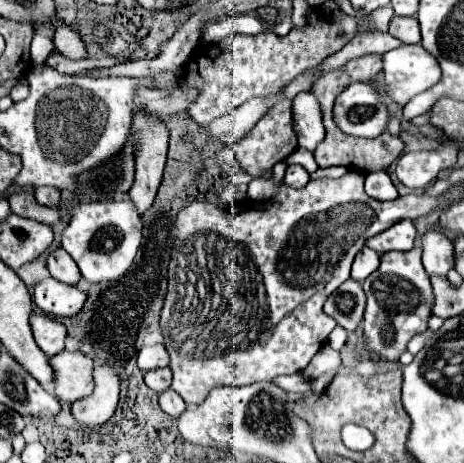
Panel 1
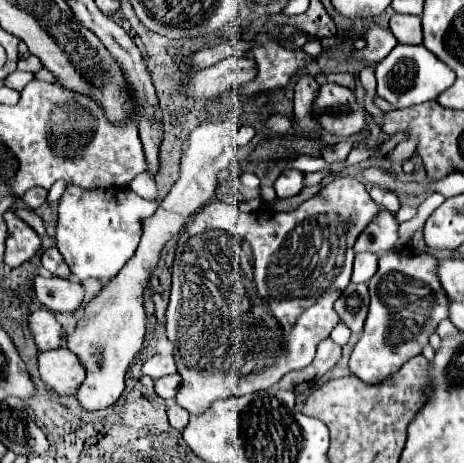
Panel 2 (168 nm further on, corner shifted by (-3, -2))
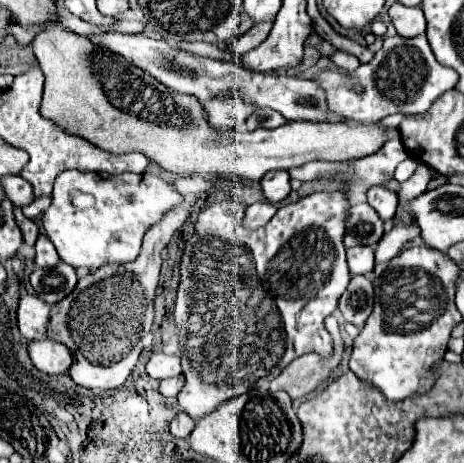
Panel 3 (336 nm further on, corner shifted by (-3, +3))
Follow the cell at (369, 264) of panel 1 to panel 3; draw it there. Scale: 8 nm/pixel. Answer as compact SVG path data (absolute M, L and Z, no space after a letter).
M372 246L348 248L350 274L368 274L374 270L374 250Z

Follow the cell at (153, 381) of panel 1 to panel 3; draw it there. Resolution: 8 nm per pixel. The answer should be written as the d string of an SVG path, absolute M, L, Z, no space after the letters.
M174 376L160 380L160 394L164 396L178 396L178 390L184 386L184 376Z

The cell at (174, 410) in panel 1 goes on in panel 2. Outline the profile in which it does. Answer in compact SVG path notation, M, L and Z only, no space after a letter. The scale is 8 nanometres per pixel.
M176 401L168 403L168 419L176 431L182 431L188 425L188 411L184 411Z

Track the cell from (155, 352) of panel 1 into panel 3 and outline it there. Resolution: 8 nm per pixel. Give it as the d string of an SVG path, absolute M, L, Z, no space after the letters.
M152 354L152 358L146 364L146 374L156 378L156 380L172 378L172 376L178 376L180 372L182 372L182 368L180 368L180 358L178 356Z

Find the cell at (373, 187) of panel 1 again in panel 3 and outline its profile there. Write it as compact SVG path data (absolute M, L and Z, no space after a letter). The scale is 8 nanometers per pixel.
M372 186L368 192L368 204L380 214L382 220L390 220L396 214L396 206L398 206L398 196L396 192L384 188L384 186Z

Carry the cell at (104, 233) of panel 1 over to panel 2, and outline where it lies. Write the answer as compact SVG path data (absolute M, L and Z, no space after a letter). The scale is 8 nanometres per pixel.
M66 185L58 201L56 247L78 279L94 277L108 281L118 275L128 259L136 253L142 237L142 223L144 219L152 217L156 209L158 201L142 199L128 187L80 189L76 185Z

